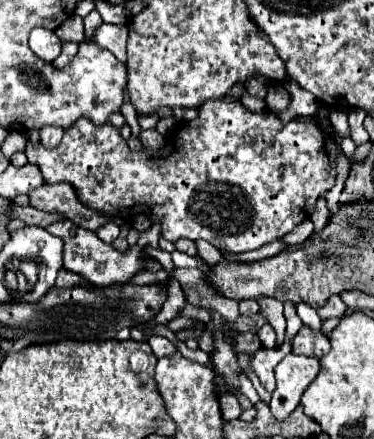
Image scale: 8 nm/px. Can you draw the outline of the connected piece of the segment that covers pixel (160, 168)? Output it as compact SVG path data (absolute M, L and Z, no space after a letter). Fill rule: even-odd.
M230 94L206 100L198 108L198 118L180 124L166 136L166 144L154 152L146 148L130 150L118 128L110 124L96 126L86 116L64 132L56 148L32 144L30 138L24 148L28 162L40 168L44 184L72 184L84 206L100 214L118 214L118 210L128 208L132 214L146 214L150 224L160 224L160 238L168 242L180 238L194 242L206 240L220 252L232 254L250 252L280 240L304 222L313 210L309 204L316 204L316 200L336 184L338 152L338 144L330 134L320 130L314 118L294 118L282 124L274 110L264 108L262 112L250 112Z

